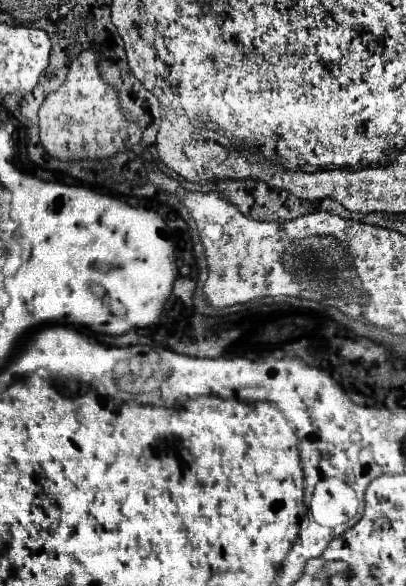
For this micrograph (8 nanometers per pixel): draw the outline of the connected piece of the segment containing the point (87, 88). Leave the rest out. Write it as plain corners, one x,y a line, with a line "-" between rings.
90,50
80,52
80,56
70,64
66,82
52,94
46,96
44,104
40,106
40,142
44,144
44,150
58,160
100,160
104,156
112,156
116,152
130,150
134,144
140,144
142,130
136,122
124,116
120,110
118,92
102,80
98,72
98,56

